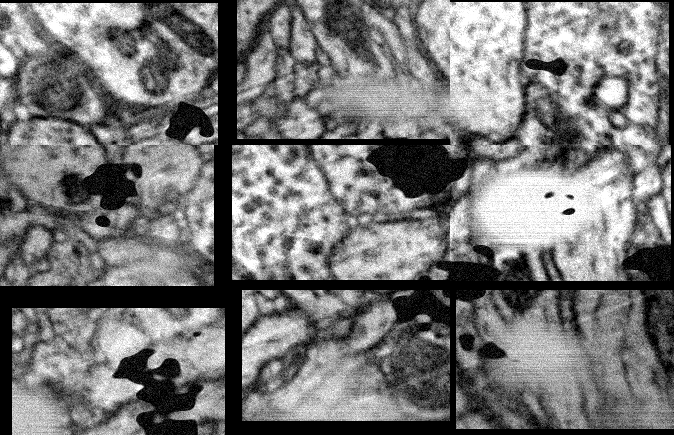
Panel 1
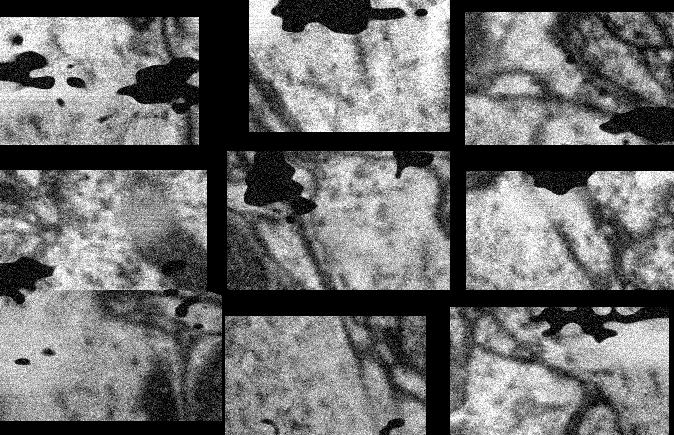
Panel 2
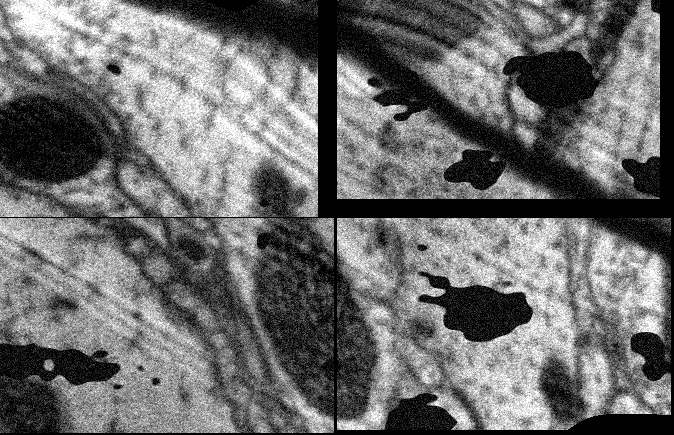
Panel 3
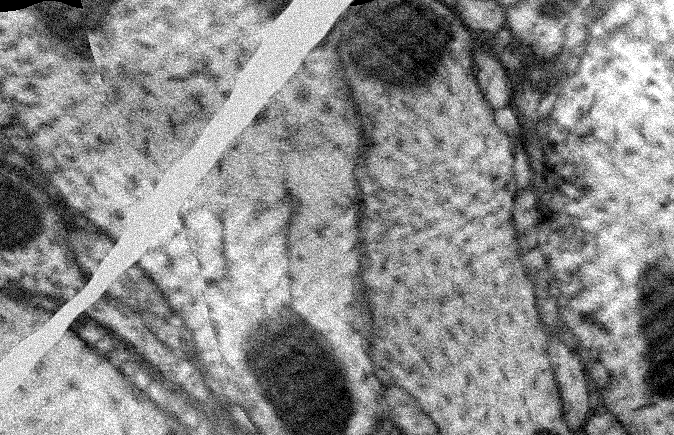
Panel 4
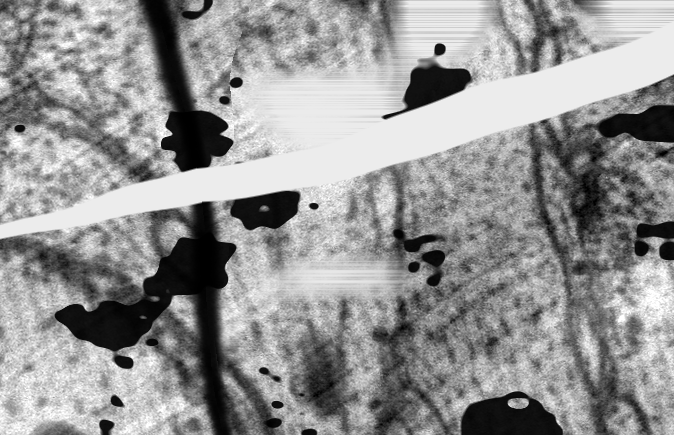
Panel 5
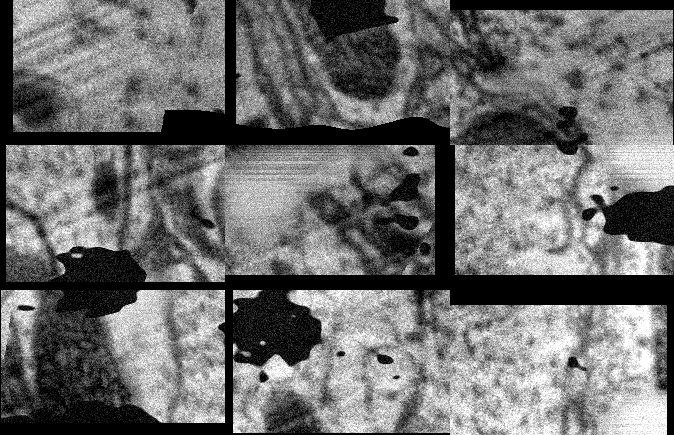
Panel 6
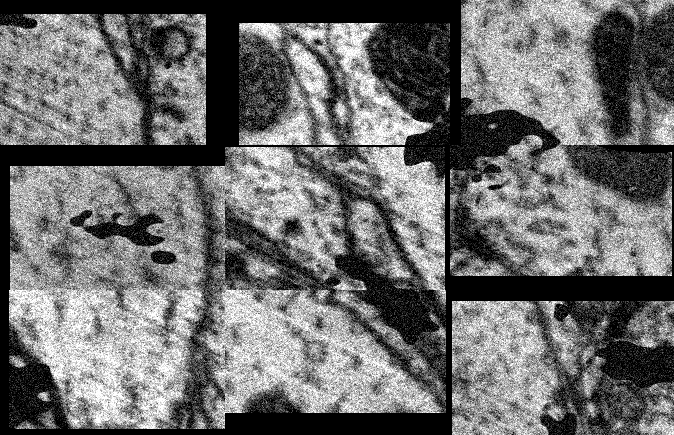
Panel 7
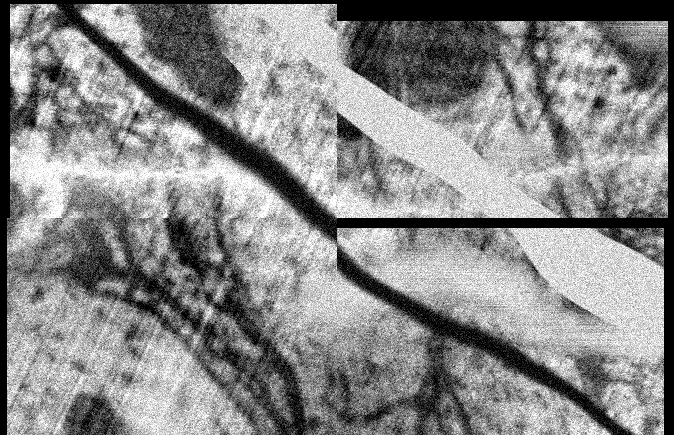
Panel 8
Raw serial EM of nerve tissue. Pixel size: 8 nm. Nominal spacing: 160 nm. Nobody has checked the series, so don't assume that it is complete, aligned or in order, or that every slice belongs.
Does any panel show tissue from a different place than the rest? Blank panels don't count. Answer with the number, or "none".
1

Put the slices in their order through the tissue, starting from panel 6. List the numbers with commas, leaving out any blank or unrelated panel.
6, 3, 4, 5, 7, 8, 2

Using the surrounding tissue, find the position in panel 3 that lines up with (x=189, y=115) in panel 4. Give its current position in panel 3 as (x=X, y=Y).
(x=268, y=64)

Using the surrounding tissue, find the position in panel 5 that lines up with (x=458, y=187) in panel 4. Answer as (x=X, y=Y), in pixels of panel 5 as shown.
(x=482, y=177)

